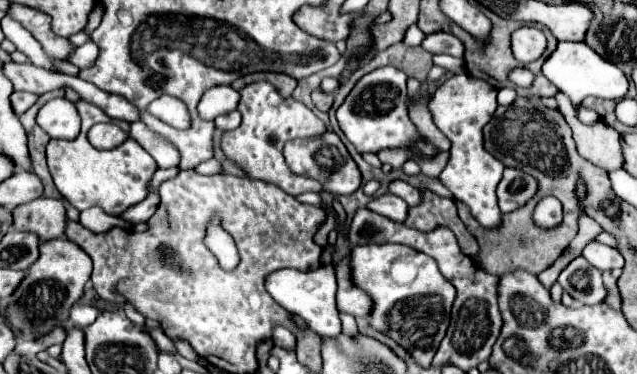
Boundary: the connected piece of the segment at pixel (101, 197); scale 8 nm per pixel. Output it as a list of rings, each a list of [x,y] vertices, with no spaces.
[[[87,101],[77,103],[77,109],[79,109],[79,115],[83,121],[79,137],[73,141],[51,139],[47,145],[47,163],[49,163],[49,171],[53,175],[55,187],[79,211],[89,209],[89,207],[101,207],[109,215],[119,215],[127,207],[131,207],[147,197],[147,183],[149,183],[151,175],[155,173],[157,163],[131,137],[115,149],[109,149],[109,151],[95,149],[87,139],[87,131],[95,123],[113,123],[113,125],[119,125],[127,133],[129,133],[129,123],[107,117],[103,113],[103,109],[99,109],[97,105],[91,105]]]

